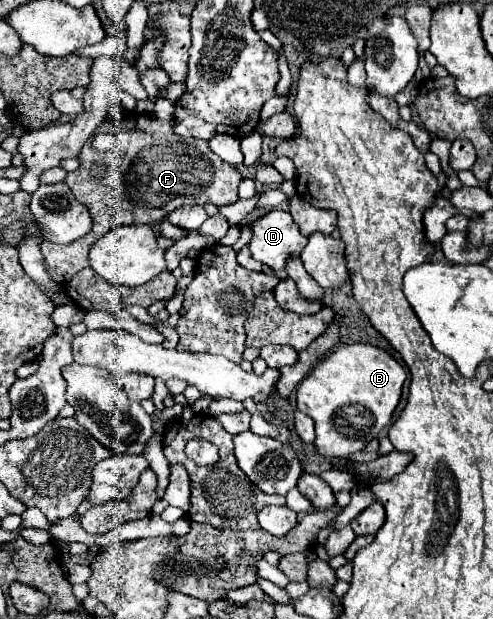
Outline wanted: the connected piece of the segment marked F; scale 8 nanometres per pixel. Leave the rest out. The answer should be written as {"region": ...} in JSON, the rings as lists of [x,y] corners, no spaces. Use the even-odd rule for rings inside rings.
{"region":[[[131,113],[131,117],[111,119],[107,125],[101,123],[95,129],[97,133],[117,131],[115,147],[107,153],[99,153],[91,147],[91,139],[83,145],[79,153],[79,169],[67,173],[65,183],[69,185],[71,193],[81,201],[93,219],[93,229],[69,243],[57,245],[51,241],[43,241],[43,255],[49,277],[57,283],[69,283],[73,275],[81,269],[89,267],[89,249],[91,245],[103,237],[109,229],[133,223],[149,223],[155,225],[165,219],[173,209],[181,205],[207,205],[213,203],[217,207],[231,205],[237,201],[237,187],[241,183],[241,173],[231,167],[229,163],[221,161],[201,139],[183,139],[171,131],[171,121],[163,121],[153,113]],[[101,163],[109,165],[113,171],[107,177],[97,179],[91,177],[91,165]]]}

